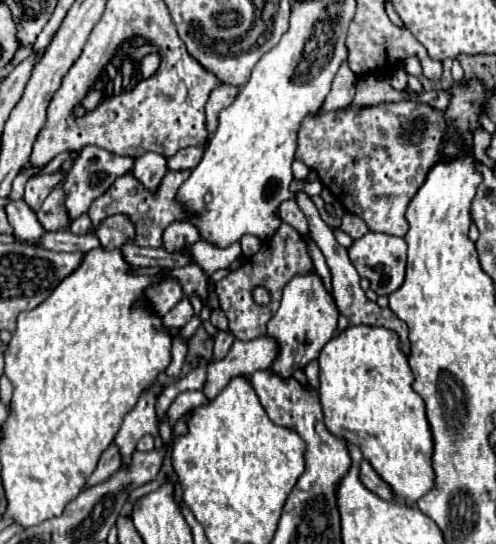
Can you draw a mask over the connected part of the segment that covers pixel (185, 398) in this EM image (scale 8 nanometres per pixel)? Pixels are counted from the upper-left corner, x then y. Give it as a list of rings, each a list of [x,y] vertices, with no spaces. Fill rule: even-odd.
[[[183,392],[177,396],[177,400],[171,404],[171,408],[167,410],[167,416],[169,416],[169,426],[175,428],[177,420],[181,416],[185,416],[195,404],[207,404],[207,398],[203,392]]]

